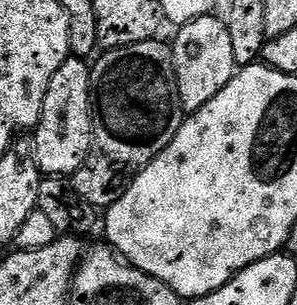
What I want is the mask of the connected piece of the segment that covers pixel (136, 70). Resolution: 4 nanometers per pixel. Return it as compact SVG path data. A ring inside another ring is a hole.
M154 39L104 50L89 70L89 98L93 108L93 145L87 159L71 175L71 184L83 200L91 203L94 209L104 211L125 194L126 185L147 167L147 163L151 163L151 159L168 147L186 119L175 79L172 48L166 42L164 45L161 39Z

